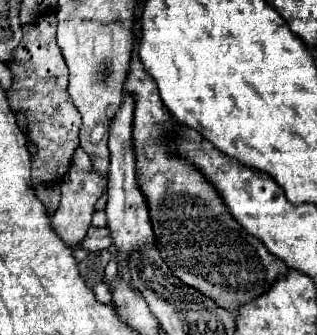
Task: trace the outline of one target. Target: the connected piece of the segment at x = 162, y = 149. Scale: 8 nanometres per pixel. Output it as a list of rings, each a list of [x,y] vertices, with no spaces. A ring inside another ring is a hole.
[[[140,25],[134,27],[134,49],[124,83],[124,93],[134,97],[134,155],[138,185],[150,207],[150,219],[156,235],[158,251],[168,263],[170,271],[192,289],[216,301],[230,313],[238,307],[264,295],[272,283],[288,273],[286,263],[274,257],[260,239],[252,237],[238,225],[224,205],[216,187],[202,175],[200,169],[182,157],[170,155],[168,139],[174,133],[174,119],[164,107],[156,81],[146,73],[140,57]]]

